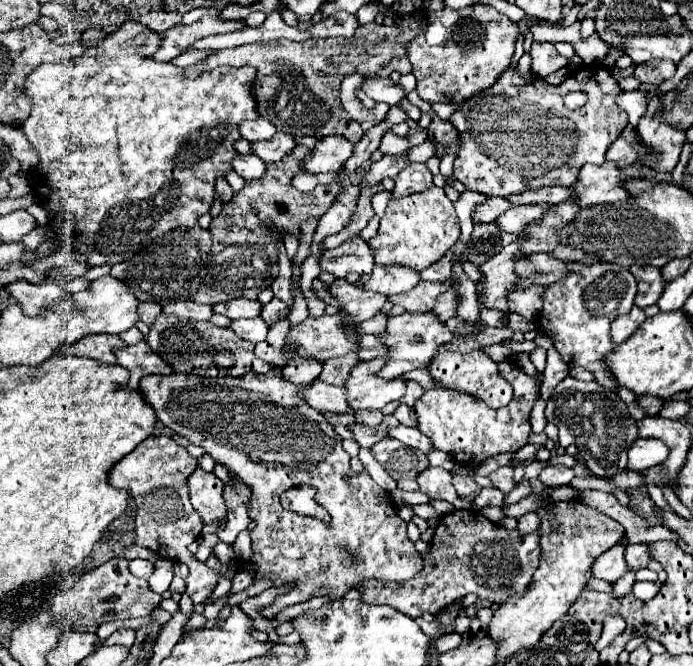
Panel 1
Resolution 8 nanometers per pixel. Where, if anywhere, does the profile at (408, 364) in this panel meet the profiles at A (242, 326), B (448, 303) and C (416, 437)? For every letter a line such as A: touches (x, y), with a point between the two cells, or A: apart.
A: apart
B: touches (438, 316)
C: apart

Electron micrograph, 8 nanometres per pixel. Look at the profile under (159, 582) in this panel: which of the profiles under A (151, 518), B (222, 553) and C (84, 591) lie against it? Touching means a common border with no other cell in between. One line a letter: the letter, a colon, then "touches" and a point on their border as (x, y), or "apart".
A: touches (167, 557)
B: apart
C: touches (152, 589)

